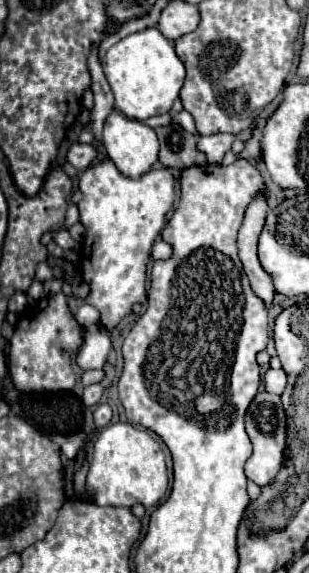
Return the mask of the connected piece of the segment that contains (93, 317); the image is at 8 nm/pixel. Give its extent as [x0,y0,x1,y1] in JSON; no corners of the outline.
[75,305,99,327]

